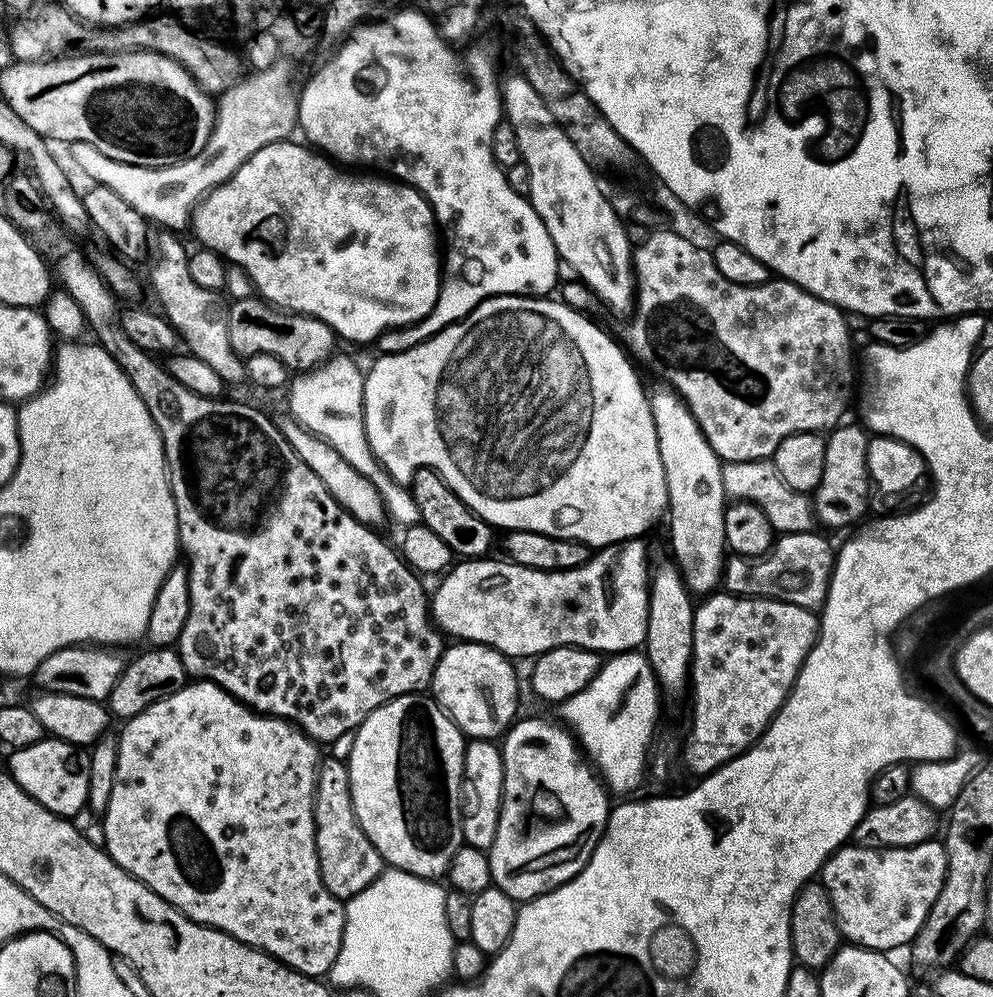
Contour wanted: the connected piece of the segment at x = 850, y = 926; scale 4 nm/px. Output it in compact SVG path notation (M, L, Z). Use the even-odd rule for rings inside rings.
M933 838L905 848L872 846L845 843L836 849L822 869L822 883L828 891L828 902L832 906L837 929L849 945L871 948L874 952L891 953L891 948L911 945L912 939L922 930L946 878L949 852L939 839Z

